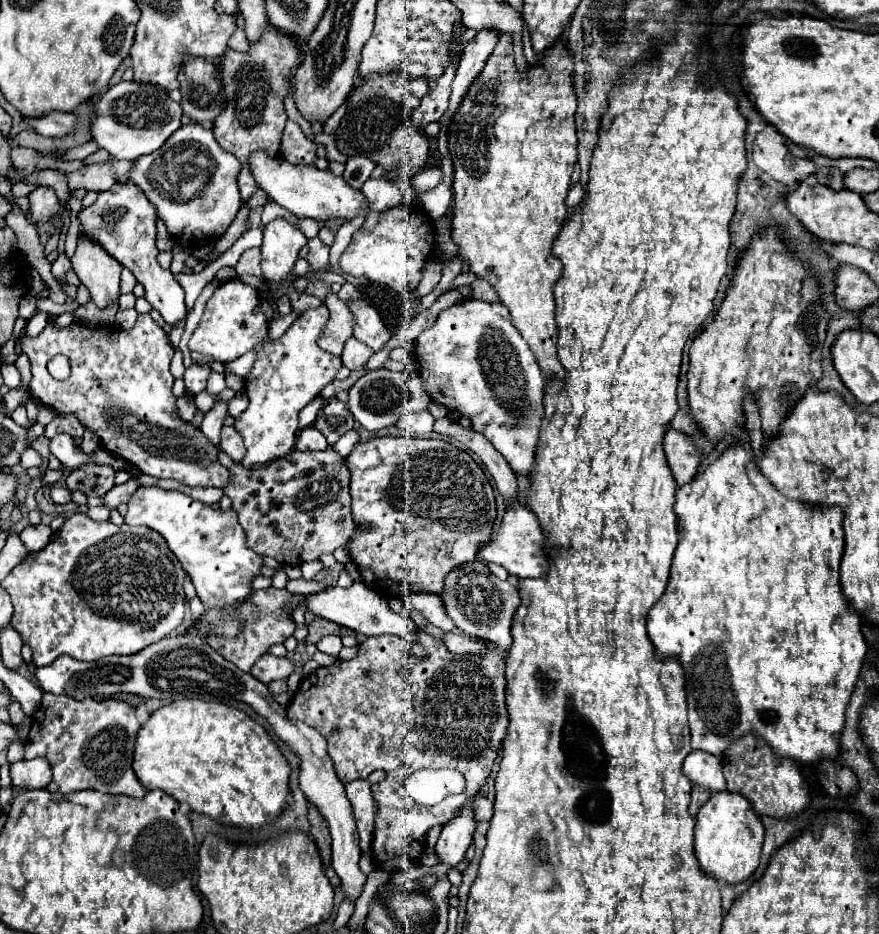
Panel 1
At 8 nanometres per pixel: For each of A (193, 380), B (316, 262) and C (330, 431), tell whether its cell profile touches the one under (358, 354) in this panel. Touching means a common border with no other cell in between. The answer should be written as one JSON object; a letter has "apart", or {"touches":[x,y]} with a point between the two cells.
{"A":"apart","B":"apart","C":"apart"}

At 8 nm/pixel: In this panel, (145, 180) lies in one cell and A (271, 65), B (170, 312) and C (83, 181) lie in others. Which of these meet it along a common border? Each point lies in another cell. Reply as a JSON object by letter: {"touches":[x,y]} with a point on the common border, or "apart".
{"A":{"touches":[236,158]},"B":{"touches":[145,195]},"C":{"touches":[129,170]}}

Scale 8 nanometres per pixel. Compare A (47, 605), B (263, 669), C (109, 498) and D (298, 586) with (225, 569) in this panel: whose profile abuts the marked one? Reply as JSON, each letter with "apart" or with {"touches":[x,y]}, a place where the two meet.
{"A":{"touches":[164,540]},"B":"apart","C":{"touches":[132,494]},"D":"apart"}

